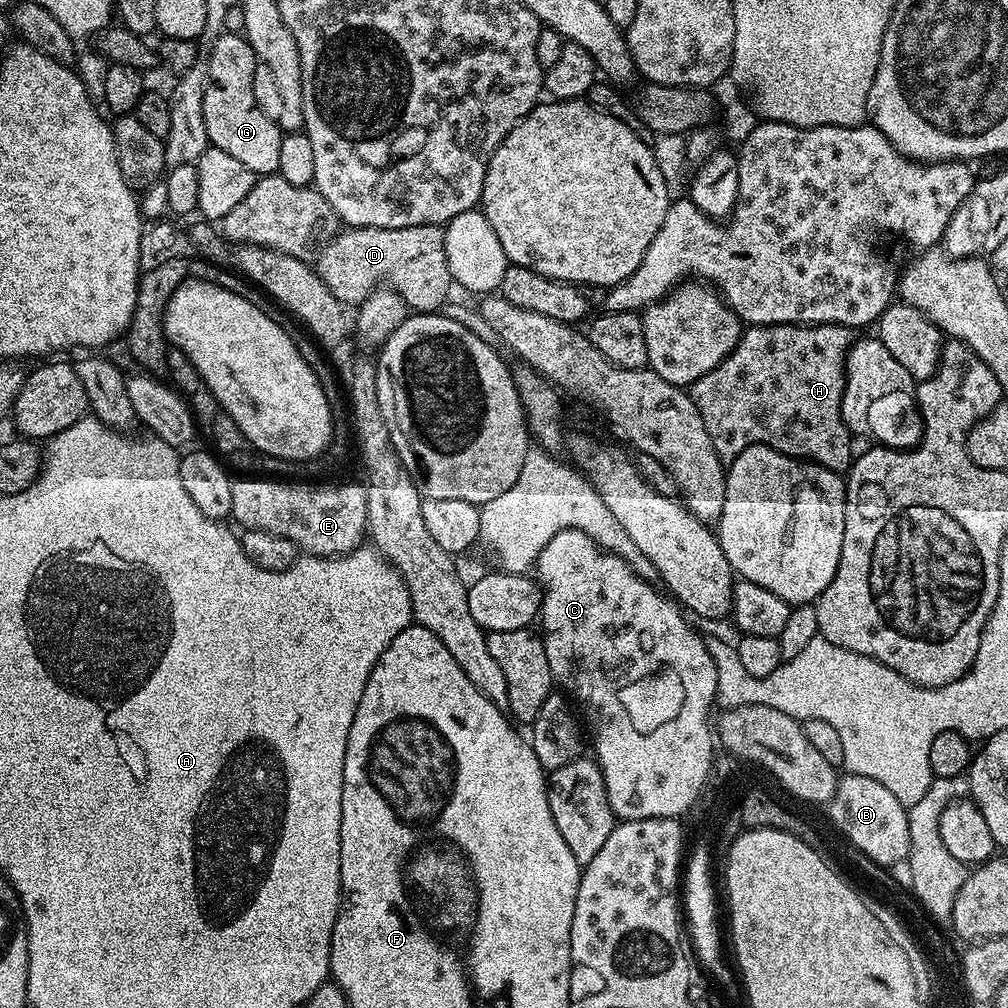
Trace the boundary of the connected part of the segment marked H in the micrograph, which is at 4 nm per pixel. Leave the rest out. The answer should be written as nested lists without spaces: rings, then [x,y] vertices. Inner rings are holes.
[[[762,324],[745,327],[741,331],[740,341],[736,343],[735,350],[717,368],[710,370],[710,374],[698,378],[690,386],[692,401],[698,414],[702,414],[702,422],[706,422],[706,434],[710,434],[710,442],[714,442],[714,450],[719,454],[720,461],[727,466],[732,463],[735,456],[742,454],[742,450],[755,444],[766,444],[784,456],[794,456],[798,460],[821,464],[832,472],[847,473],[854,459],[854,451],[852,452],[854,437],[842,418],[842,394],[844,393],[844,361],[847,360],[848,350],[853,343],[853,329],[844,328],[840,324]]]

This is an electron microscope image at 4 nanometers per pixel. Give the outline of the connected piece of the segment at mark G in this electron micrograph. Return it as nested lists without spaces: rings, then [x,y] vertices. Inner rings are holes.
[[[225,32],[210,46],[206,56],[208,65],[208,85],[202,102],[202,114],[206,118],[206,134],[208,143],[218,150],[226,150],[238,162],[244,163],[246,170],[256,173],[257,177],[270,176],[278,173],[278,157],[282,150],[282,133],[279,126],[266,118],[263,108],[258,103],[256,92],[256,68],[258,61],[254,50],[248,45],[243,35]]]

